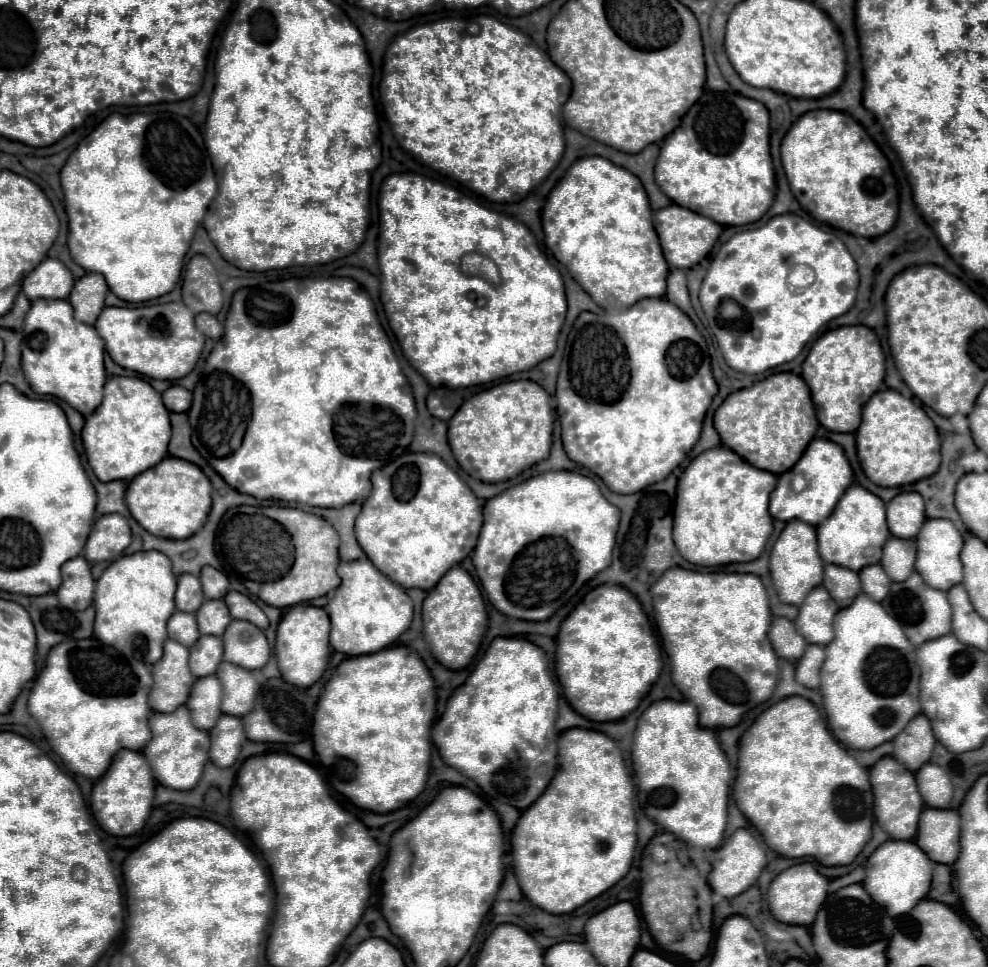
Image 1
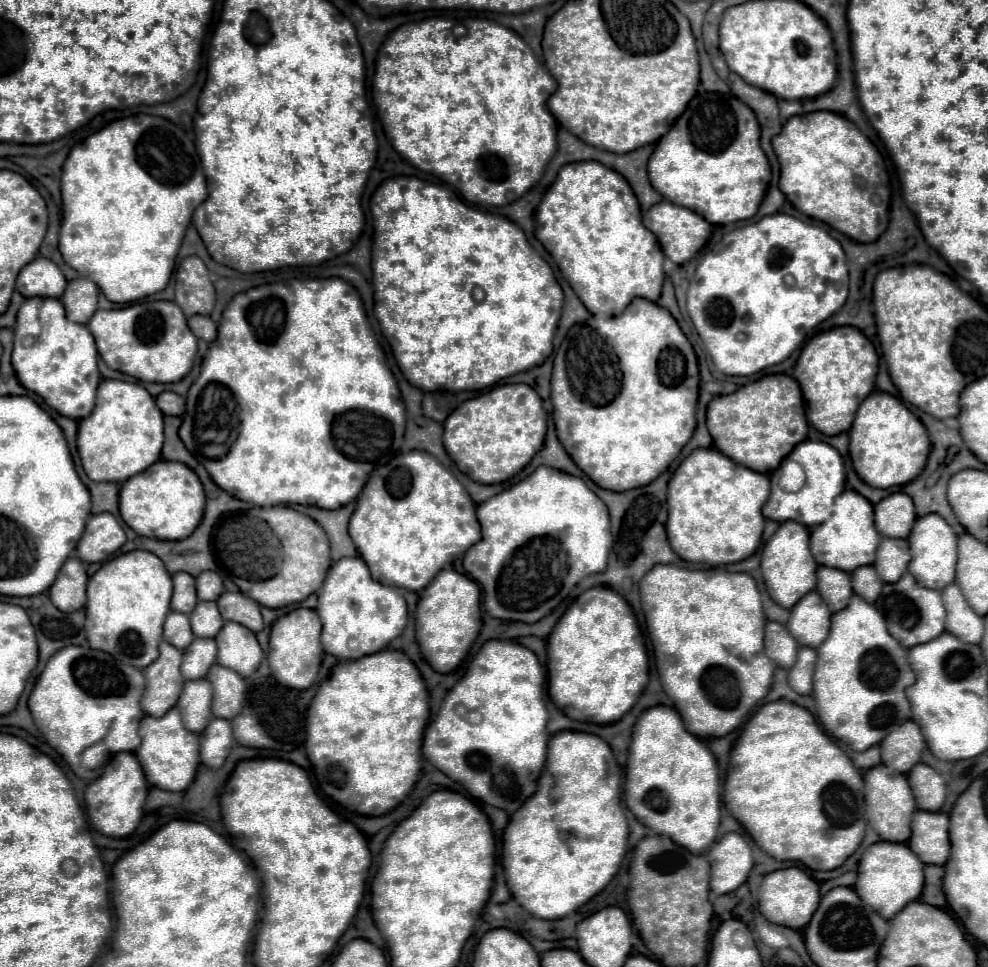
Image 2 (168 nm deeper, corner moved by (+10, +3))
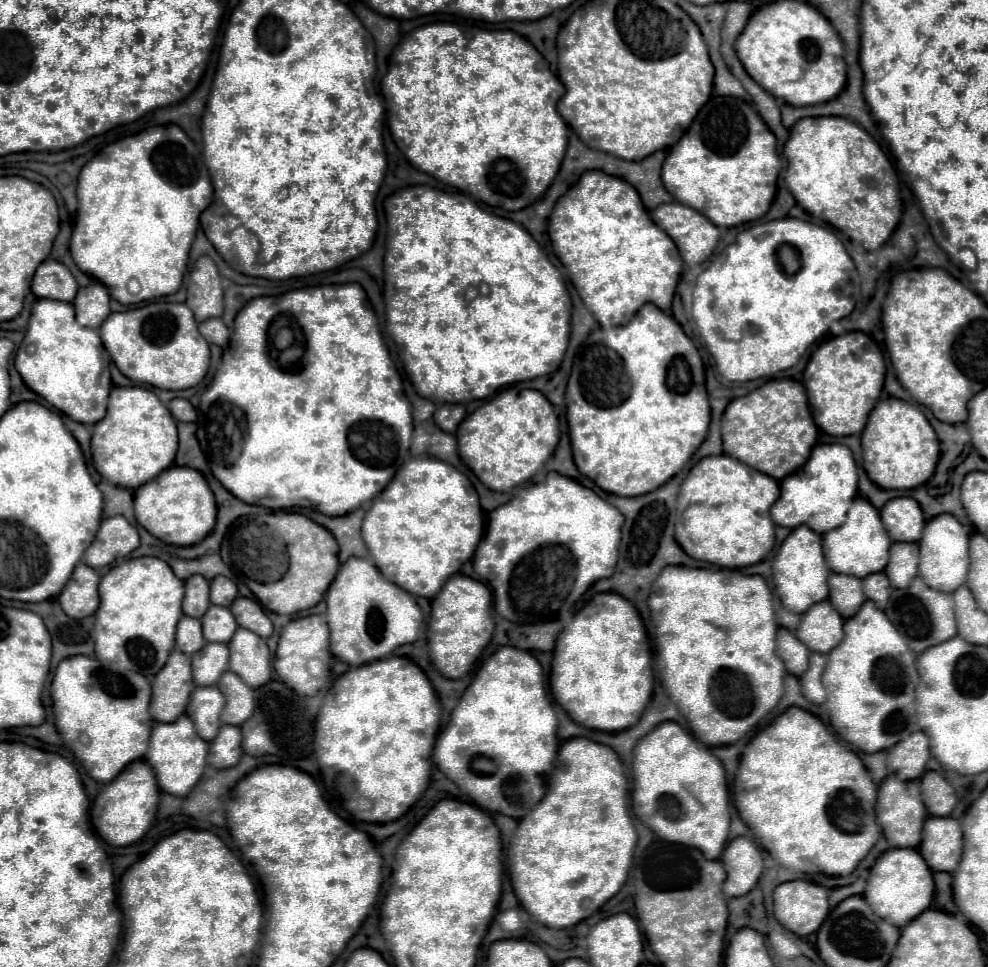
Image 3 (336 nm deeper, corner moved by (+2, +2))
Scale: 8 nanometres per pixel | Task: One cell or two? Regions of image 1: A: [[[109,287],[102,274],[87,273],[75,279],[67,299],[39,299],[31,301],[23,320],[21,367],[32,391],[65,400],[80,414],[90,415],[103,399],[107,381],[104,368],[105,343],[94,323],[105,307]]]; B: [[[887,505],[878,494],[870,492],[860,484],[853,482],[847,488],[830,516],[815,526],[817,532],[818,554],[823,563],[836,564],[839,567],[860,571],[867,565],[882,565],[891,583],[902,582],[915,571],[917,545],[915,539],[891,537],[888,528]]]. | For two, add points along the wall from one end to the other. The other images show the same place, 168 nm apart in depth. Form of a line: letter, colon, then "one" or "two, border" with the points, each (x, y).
A: two, border (67, 298), (73, 309), (73, 315), (84, 323), (92, 325)
B: two, border (890, 536), (882, 546), (879, 562)

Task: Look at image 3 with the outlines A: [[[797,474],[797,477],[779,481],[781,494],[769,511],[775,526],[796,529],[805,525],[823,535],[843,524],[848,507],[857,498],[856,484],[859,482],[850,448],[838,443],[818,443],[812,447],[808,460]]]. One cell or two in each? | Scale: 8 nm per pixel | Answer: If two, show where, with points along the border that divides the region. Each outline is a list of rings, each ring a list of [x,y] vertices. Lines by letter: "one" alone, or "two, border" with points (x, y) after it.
A: one

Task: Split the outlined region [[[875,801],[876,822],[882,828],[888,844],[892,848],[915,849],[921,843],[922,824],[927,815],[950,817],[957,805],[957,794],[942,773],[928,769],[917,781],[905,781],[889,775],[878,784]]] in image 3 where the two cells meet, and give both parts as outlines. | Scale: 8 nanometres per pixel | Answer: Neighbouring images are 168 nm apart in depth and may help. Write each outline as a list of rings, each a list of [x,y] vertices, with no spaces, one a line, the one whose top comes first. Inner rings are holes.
[[[928,769],[917,779],[927,815],[950,817],[957,805],[957,794],[942,773]]]
[[[889,775],[878,785],[875,816],[881,832],[892,848],[915,849],[921,843],[922,824],[927,817],[918,781],[905,781]]]

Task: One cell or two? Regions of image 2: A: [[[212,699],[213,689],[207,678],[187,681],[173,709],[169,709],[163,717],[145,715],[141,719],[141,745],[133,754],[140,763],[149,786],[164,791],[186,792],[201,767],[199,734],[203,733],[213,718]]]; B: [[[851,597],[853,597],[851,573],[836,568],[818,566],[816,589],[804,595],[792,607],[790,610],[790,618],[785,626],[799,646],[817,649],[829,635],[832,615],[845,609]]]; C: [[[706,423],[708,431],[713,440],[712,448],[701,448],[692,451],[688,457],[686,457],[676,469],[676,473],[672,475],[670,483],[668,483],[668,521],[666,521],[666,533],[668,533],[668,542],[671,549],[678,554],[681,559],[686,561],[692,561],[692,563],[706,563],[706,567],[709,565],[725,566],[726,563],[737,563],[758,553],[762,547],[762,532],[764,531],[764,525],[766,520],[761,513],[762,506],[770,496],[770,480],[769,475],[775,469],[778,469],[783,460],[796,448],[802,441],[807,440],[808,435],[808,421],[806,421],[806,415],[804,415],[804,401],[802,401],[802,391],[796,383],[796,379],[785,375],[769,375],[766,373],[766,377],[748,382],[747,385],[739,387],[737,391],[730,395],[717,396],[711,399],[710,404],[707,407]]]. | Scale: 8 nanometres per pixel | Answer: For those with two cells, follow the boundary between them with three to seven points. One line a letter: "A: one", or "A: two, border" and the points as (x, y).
A: two, border (175, 706), (181, 717), (182, 724), (189, 731), (198, 734)
B: two, border (816, 590), (823, 602), (832, 614)
C: two, border (714, 446), (725, 456), (729, 456), (737, 463), (768, 476)

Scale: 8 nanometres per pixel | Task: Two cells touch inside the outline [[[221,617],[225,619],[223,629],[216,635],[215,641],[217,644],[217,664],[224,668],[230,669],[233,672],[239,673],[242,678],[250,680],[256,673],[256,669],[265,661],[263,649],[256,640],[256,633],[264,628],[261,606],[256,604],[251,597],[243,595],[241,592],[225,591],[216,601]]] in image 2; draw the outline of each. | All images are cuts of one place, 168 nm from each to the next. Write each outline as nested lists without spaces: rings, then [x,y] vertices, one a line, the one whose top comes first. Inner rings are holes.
[[[225,591],[216,601],[221,617],[225,622],[233,621],[244,625],[255,634],[264,628],[261,606],[256,604],[251,597],[243,595],[241,592]]]
[[[233,621],[225,622],[223,629],[216,635],[217,664],[242,678],[250,680],[256,669],[265,661],[263,649],[256,640],[256,635],[244,625]]]

